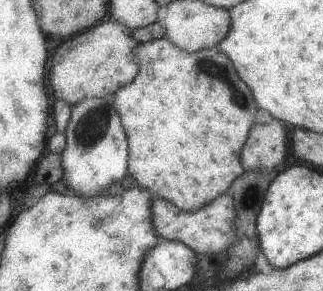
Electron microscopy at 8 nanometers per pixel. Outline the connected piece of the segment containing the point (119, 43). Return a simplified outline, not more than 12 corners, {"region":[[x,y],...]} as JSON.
{"region":[[112,20],[68,39],[51,69],[73,107],[141,72],[133,30]]}

